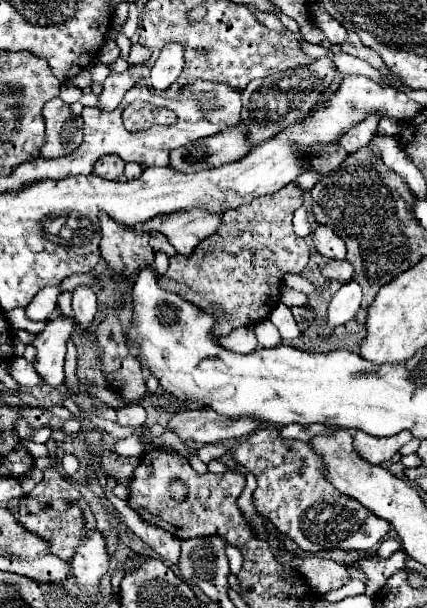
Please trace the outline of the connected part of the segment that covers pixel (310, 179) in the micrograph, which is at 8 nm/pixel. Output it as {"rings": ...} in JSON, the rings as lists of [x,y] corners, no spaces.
{"rings":[[[309,169],[309,171],[305,171],[295,183],[297,185],[301,185],[305,191],[309,191],[309,189],[313,189],[313,185],[317,183],[317,181],[321,181],[321,177],[327,177],[327,173],[319,173],[317,169]]]}

